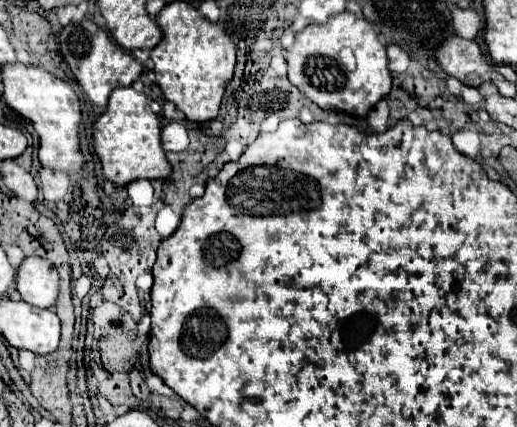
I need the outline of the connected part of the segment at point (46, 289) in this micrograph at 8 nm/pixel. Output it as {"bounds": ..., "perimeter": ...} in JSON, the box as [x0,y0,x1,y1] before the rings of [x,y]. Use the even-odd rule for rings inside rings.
{"bounds":[17,257,59,309],"perimeter":[[[25,257],[17,271],[17,291],[29,305],[55,309],[59,291],[57,269],[49,259]]]}

